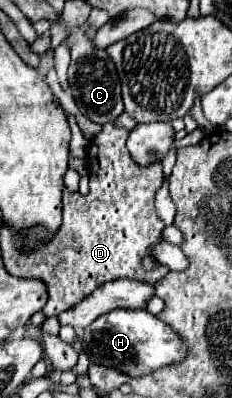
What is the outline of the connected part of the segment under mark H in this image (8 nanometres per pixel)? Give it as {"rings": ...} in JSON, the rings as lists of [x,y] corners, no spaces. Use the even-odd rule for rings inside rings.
{"rings":[[[110,310],[84,328],[82,348],[90,362],[104,364],[126,372],[128,376],[140,376],[154,372],[162,366],[176,364],[184,358],[184,342],[162,320],[146,310]]]}

